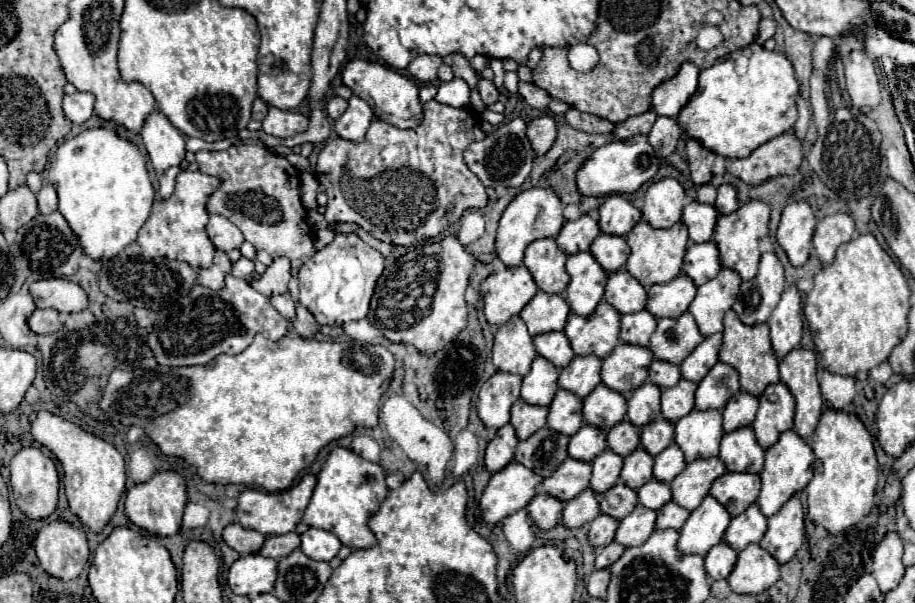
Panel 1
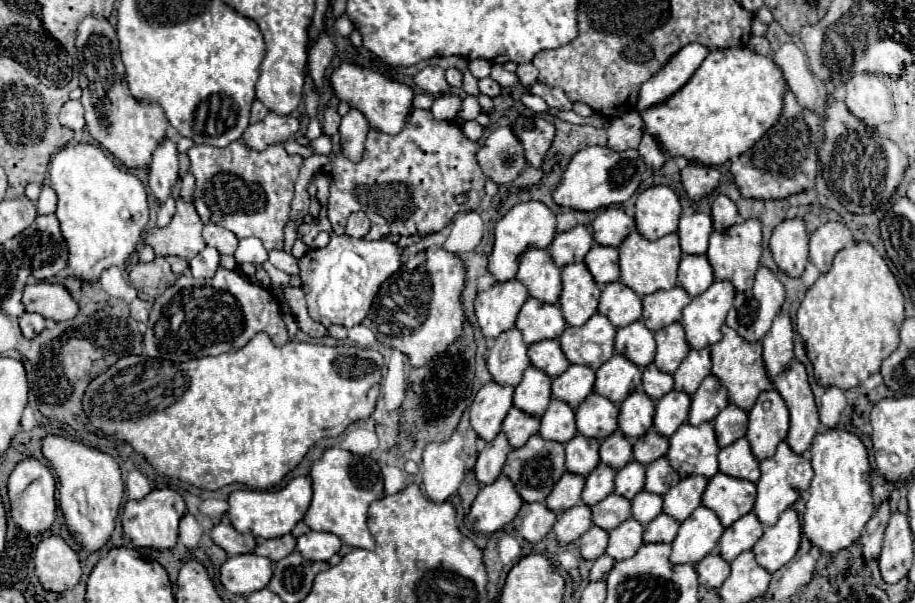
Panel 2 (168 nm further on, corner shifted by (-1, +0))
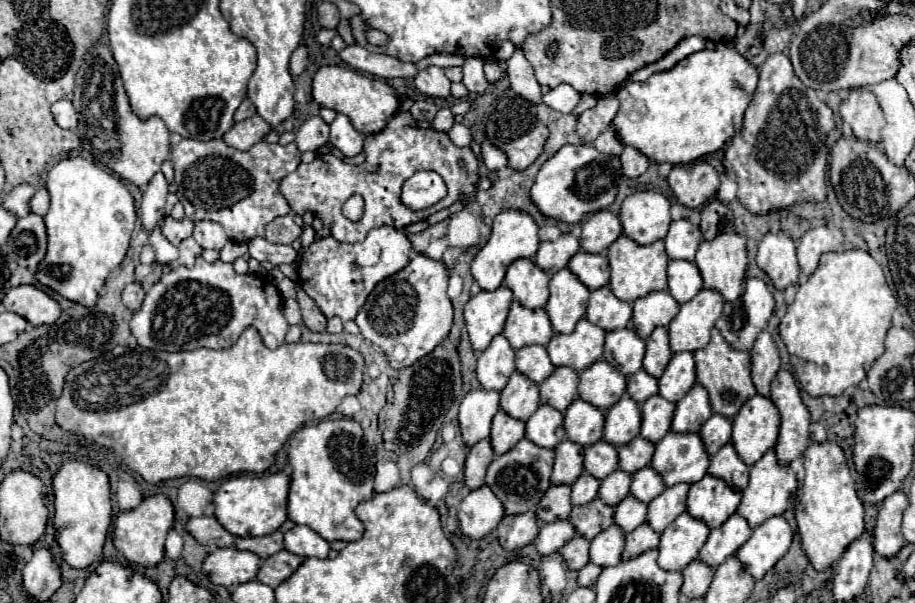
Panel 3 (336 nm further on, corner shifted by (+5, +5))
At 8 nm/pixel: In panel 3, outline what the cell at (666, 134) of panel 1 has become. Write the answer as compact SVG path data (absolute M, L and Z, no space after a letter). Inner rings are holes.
M625 146L619 160L621 160L621 172L627 178L637 178L649 168L649 158L643 156L639 150L635 150L633 146Z

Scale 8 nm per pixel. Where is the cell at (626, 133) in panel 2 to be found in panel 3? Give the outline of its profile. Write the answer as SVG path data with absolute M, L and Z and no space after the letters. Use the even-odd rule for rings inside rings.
M609 126L609 128L593 142L593 146L595 146L599 152L603 152L603 154L615 154L615 156L619 156L619 154L623 152L623 144L615 138L613 126Z

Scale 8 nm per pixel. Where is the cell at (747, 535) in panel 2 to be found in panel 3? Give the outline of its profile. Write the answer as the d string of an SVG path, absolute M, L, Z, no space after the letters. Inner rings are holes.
M733 514L719 528L713 528L709 532L707 542L699 550L699 560L711 568L717 568L729 556L733 556L739 550L739 546L743 546L749 540L749 536L751 528L747 520L739 514Z

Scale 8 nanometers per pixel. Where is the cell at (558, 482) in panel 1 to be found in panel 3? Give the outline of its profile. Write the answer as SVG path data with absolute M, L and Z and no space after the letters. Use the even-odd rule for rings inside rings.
M551 486L547 494L543 494L535 516L541 522L555 522L555 520L565 520L573 508L571 504L571 488L569 486Z

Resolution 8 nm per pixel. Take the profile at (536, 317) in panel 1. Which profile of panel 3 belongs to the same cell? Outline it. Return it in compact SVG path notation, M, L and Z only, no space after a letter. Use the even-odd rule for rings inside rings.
M513 302L503 328L503 336L509 340L513 350L519 350L523 346L533 346L533 344L545 346L553 336L553 328L543 308L529 310Z

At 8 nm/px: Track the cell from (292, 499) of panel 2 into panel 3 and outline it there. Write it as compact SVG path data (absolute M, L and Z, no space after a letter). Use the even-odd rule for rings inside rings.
M285 472L267 476L235 476L223 480L213 494L215 518L233 536L267 536L287 520L287 482Z

